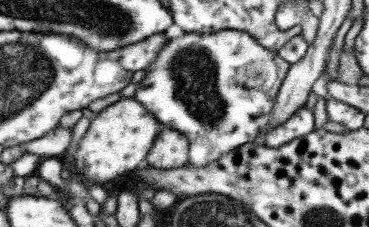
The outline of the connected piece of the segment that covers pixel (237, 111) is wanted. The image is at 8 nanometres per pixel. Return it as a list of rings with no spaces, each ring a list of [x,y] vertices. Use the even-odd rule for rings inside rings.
[[[226,29],[212,34],[186,32],[183,36],[170,39],[155,62],[145,68],[146,77],[138,83],[134,98],[164,127],[188,138],[188,166],[204,168],[234,148],[256,141],[260,133],[268,129],[279,88],[290,65],[280,58],[277,51],[264,48],[242,30]],[[241,78],[260,78],[260,86],[248,88],[240,82]]]

